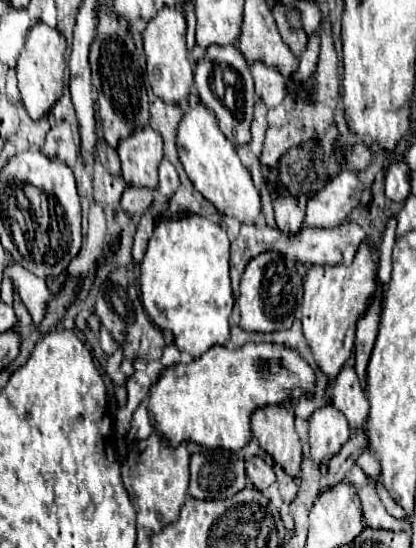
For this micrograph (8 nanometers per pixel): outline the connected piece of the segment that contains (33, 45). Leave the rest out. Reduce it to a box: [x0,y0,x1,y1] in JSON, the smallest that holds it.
[17,23,65,119]

